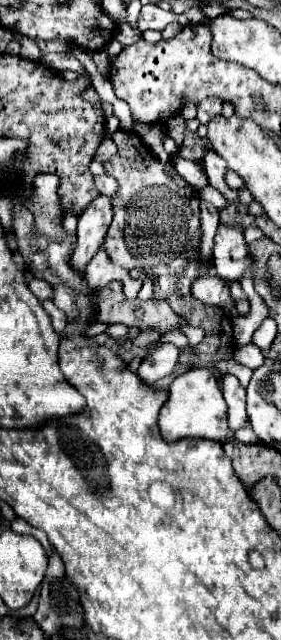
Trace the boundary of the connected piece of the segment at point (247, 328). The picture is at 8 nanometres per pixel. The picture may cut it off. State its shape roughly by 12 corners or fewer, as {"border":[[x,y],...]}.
{"border":[[249,277],[241,281],[251,311],[233,319],[239,345],[251,341],[253,331],[265,319],[265,301]]}

